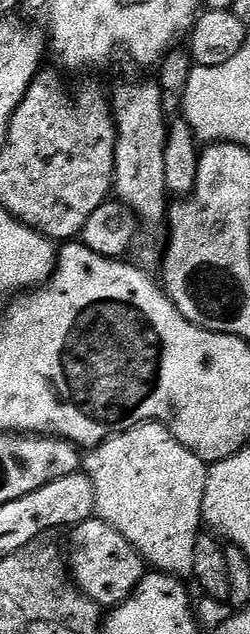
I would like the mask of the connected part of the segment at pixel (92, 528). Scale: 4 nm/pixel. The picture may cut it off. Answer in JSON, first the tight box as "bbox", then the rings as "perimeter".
{"bbox":[66,521,146,607],"perimeter":[[[84,521],[69,533],[72,534],[68,537],[68,545],[66,544],[66,564],[76,588],[101,607],[121,605],[146,575],[144,558],[105,521]]]}

